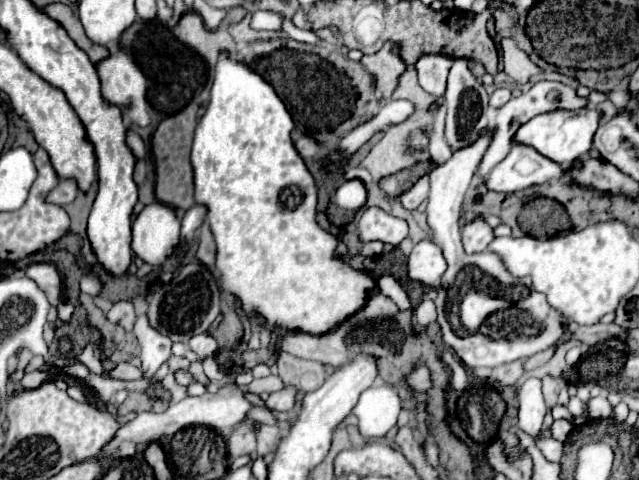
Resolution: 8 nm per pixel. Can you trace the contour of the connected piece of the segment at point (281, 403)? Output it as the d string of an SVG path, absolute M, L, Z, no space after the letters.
M286 387L282 391L270 393L270 397L264 401L264 407L270 411L292 411L294 407L294 387Z

